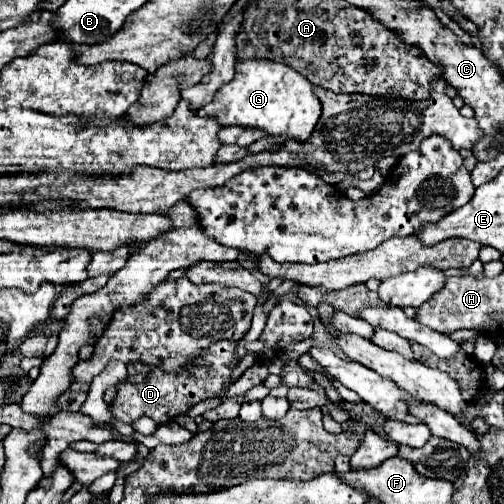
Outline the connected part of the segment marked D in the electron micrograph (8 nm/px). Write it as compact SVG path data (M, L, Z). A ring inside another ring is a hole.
M221 340L221 344L213 344L213 348L207 348L189 364L187 370L181 370L177 374L161 372L161 368L149 368L149 364L127 364L127 380L121 380L117 384L117 396L111 404L111 412L115 418L131 424L133 420L141 416L149 416L155 422L165 422L165 414L169 418L175 418L183 412L187 412L191 406L195 406L201 400L213 398L221 392L223 384L229 382L229 376L235 362L235 344L229 340Z

